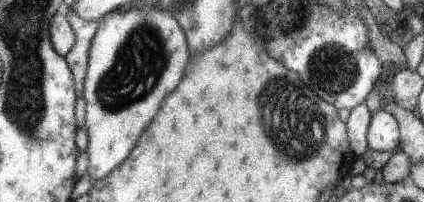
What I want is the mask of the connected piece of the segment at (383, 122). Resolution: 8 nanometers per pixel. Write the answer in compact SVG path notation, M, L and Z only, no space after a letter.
M379 110L370 124L368 146L371 154L378 151L397 151L401 144L400 124L387 110Z

